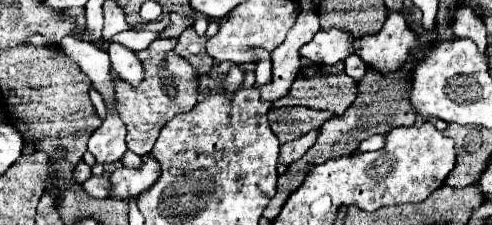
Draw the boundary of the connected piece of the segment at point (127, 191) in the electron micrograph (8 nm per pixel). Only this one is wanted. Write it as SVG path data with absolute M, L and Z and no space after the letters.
M152 154L142 156L140 168L118 168L112 180L112 196L116 198L138 198L160 178L160 164Z

